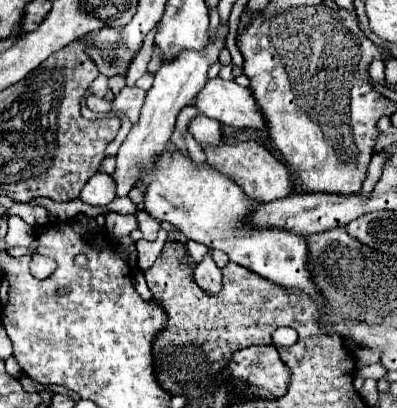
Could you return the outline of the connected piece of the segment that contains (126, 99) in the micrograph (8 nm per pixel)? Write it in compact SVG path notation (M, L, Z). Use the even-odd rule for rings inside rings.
M124 86L124 88L120 90L120 94L116 96L112 110L122 110L122 112L126 112L128 118L130 118L130 122L136 124L138 118L140 118L140 110L142 110L144 98L146 98L146 92L144 92L144 90L136 88L136 86L132 86L132 88L130 88L130 86Z

